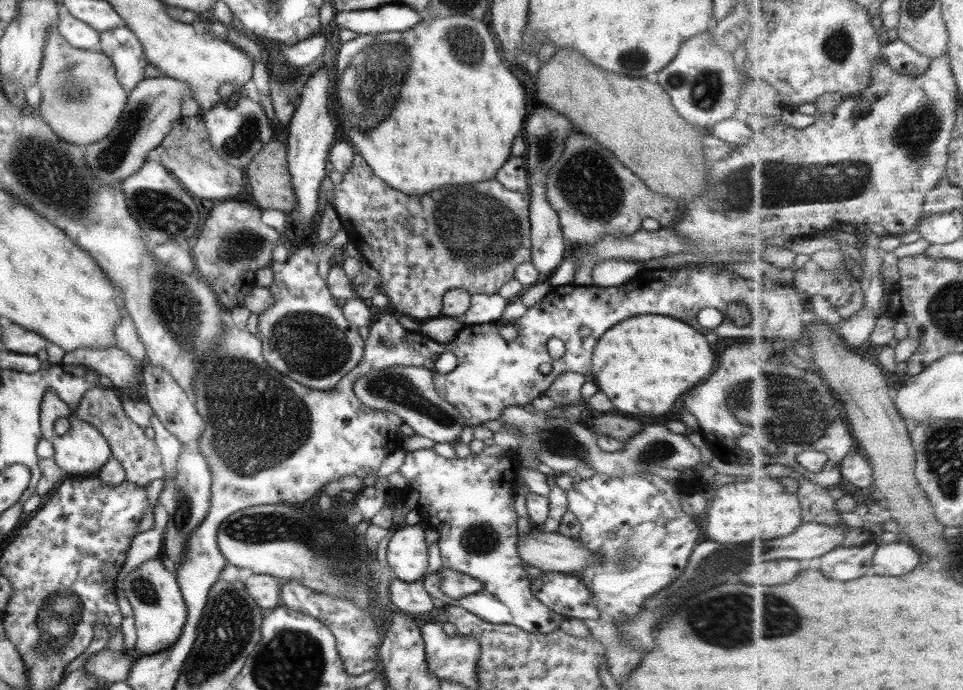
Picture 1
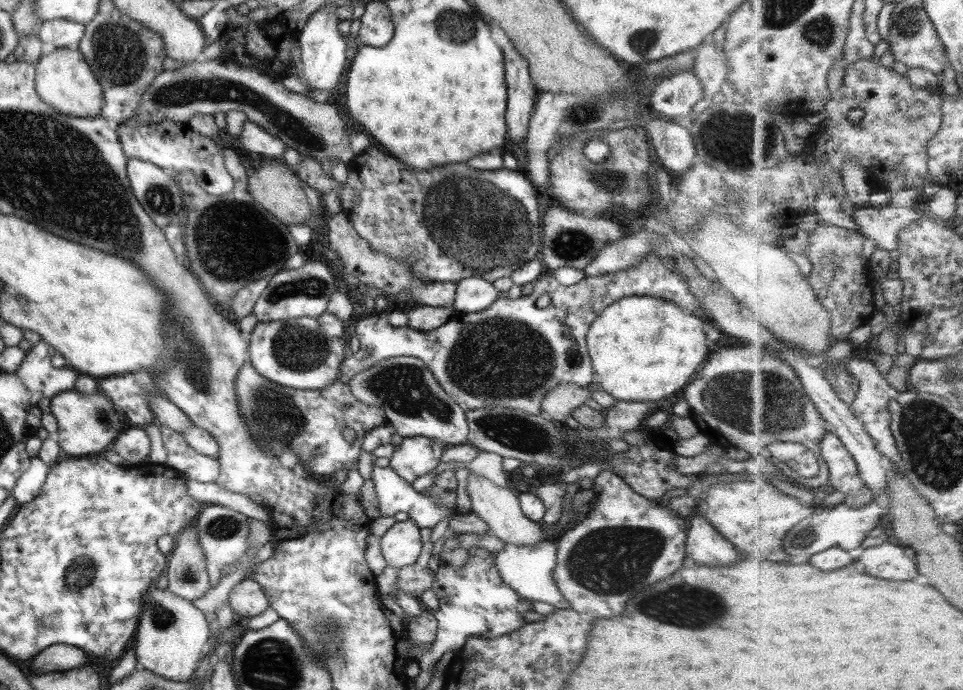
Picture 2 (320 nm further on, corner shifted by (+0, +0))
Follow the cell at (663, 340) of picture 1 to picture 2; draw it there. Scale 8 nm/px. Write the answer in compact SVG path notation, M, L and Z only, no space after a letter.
M626 296L608 304L586 332L586 349L593 372L601 380L599 388L619 401L661 400L673 394L689 382L689 376L697 372L710 354L701 323L699 318L683 314L675 304L650 296Z

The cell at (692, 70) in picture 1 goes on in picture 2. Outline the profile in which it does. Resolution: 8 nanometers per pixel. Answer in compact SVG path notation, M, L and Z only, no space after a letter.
M692 71L675 72L658 80L649 95L649 106L665 119L687 118L691 107L702 98L702 88Z

